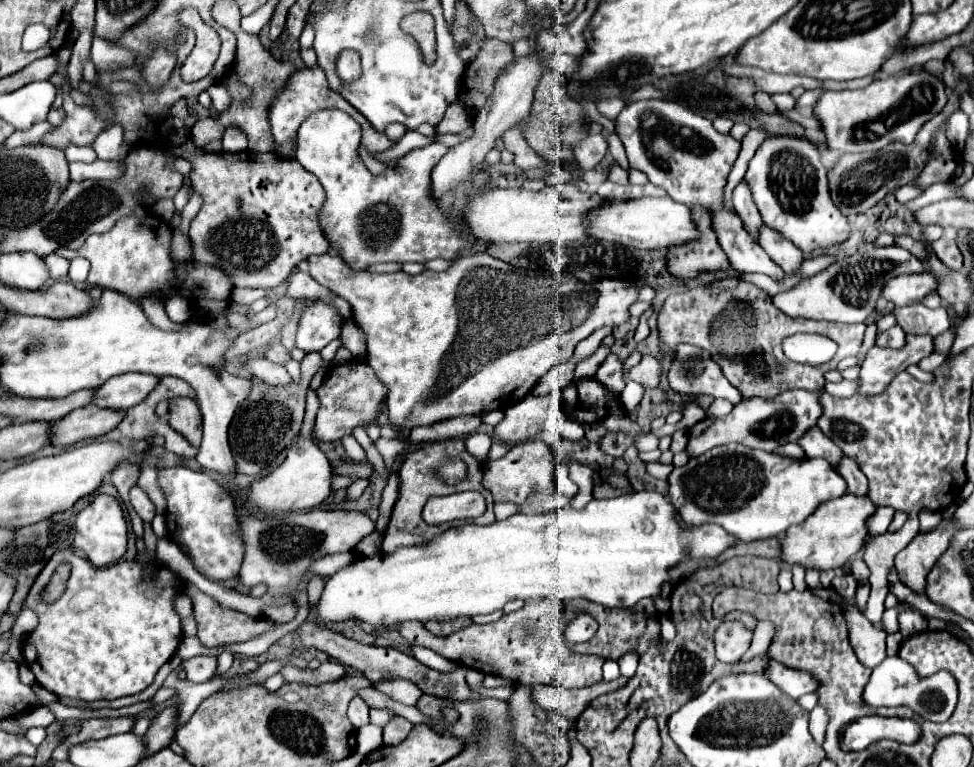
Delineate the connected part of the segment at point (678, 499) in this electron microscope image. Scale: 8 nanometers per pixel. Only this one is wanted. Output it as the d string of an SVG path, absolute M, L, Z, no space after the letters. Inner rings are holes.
M742 444L716 446L698 458L690 458L688 464L674 468L670 472L668 484L670 500L680 510L680 516L686 524L698 526L704 522L716 522L724 526L724 530L728 530L730 534L736 534L740 542L782 536L790 526L804 522L822 502L846 494L846 480L824 458L794 460L772 452L754 450Z

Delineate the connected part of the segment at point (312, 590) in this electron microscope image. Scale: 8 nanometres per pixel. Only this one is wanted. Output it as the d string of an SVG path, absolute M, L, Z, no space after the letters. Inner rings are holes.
M312 578L310 584L308 584L308 602L310 606L314 606L322 594L322 588L324 588L324 578Z

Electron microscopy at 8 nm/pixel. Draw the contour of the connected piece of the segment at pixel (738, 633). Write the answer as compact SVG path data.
M724 620L714 634L714 642L716 642L716 658L720 662L732 664L738 662L742 654L748 650L752 642L752 632L738 620L732 622Z

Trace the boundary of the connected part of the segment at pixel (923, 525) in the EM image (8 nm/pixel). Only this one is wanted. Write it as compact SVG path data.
M922 510L919 514L919 532L926 533L935 529L942 521L941 512L930 512L928 510Z

